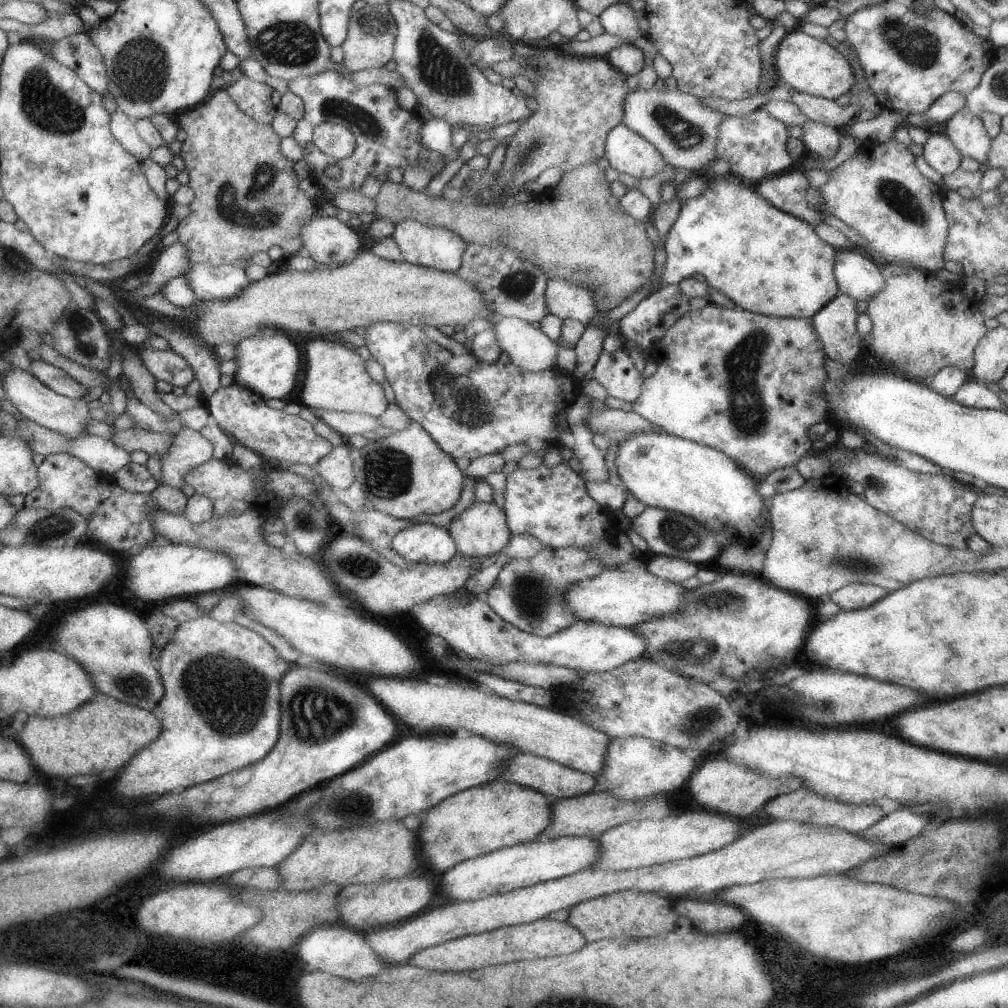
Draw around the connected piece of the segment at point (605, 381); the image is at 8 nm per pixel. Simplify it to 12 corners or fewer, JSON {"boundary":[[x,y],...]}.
{"boundary":[[623,346],[601,351],[588,377],[629,403],[643,382]]}

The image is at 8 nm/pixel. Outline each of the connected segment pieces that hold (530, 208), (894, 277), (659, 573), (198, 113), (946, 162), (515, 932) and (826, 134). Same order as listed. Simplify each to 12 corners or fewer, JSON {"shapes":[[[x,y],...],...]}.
{"shapes":[[[597,163],[522,203],[380,182],[374,214],[515,250],[617,308],[653,274]],[[877,263],[871,352],[911,380],[969,374],[978,301],[931,271]],[[657,555],[643,570],[681,584],[699,568],[686,560]],[[225,88],[173,119],[190,262],[302,251],[317,210]],[[929,132],[921,156],[941,176],[963,157],[949,138]],[[547,917],[465,935],[407,960],[474,971],[583,948],[567,921]],[[809,120],[801,128],[808,153],[837,154],[842,131]]]}

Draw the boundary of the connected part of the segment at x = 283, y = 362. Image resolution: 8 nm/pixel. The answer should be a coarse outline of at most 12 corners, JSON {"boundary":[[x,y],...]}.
{"boundary":[[286,333],[235,345],[234,382],[269,399],[297,385],[299,350]]}

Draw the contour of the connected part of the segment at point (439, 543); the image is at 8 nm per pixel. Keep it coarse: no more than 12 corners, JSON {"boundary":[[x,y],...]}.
{"boundary":[[414,524],[391,547],[408,563],[445,564],[457,548],[448,530]]}

